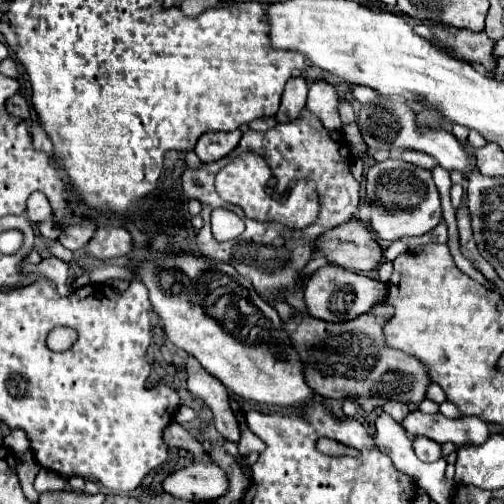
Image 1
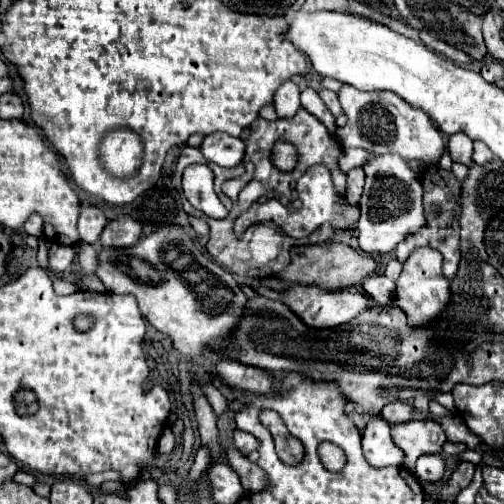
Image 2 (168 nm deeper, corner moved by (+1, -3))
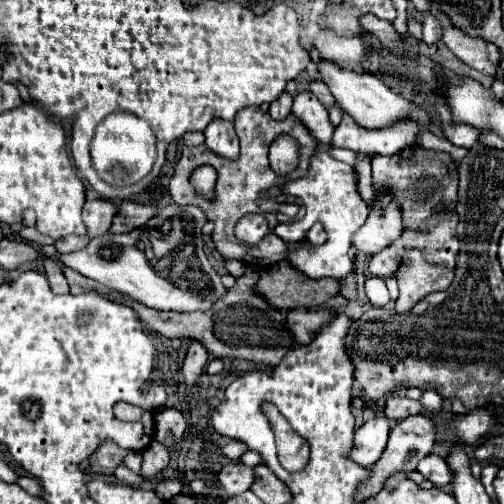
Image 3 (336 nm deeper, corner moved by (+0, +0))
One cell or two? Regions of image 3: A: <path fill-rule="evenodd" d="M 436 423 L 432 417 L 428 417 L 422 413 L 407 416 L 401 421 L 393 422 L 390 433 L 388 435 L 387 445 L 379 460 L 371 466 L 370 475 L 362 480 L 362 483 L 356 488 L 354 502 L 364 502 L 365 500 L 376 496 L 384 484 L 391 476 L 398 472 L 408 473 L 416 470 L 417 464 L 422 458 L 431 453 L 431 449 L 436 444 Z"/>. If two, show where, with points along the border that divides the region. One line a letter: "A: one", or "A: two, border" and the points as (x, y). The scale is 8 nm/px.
A: one

